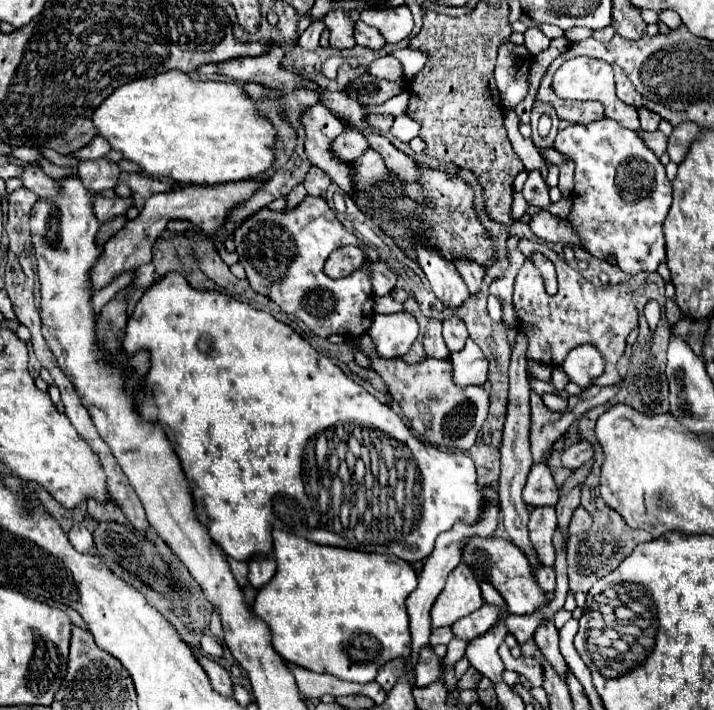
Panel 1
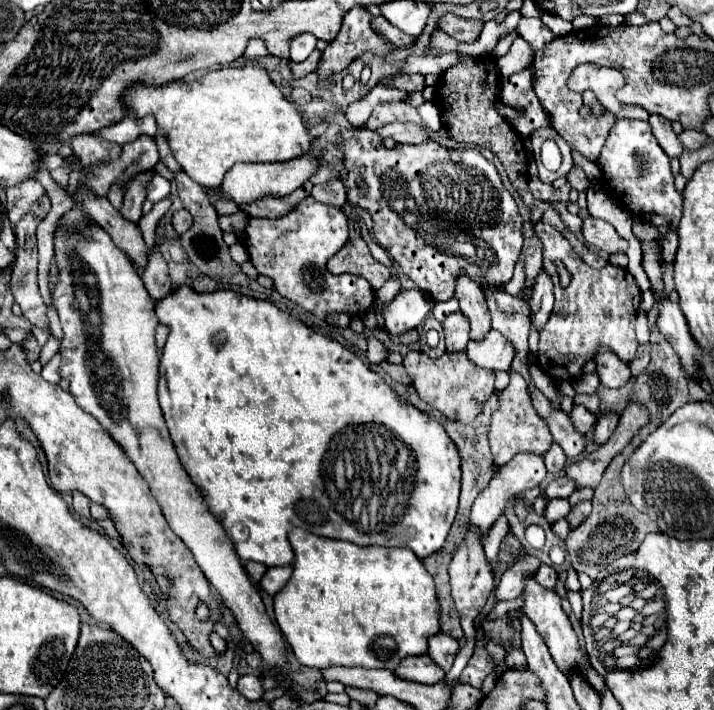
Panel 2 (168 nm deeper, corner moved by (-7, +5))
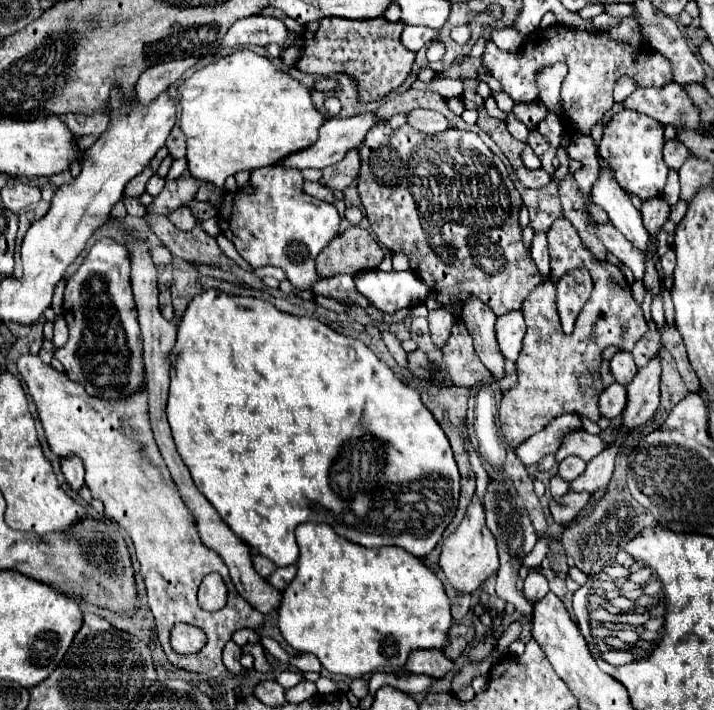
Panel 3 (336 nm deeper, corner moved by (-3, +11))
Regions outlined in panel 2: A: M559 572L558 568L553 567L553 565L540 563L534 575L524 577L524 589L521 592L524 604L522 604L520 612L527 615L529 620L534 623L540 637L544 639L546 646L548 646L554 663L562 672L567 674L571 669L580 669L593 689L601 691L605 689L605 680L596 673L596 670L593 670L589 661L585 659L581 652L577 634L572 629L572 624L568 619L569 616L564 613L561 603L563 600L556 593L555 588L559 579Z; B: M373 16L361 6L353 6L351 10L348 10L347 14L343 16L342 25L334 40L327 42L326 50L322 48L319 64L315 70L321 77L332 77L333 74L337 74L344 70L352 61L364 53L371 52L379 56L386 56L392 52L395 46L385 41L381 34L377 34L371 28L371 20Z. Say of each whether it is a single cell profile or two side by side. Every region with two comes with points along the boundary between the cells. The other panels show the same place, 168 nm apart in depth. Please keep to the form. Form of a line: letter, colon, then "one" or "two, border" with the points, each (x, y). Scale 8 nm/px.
A: two, border (533, 575), (541, 585), (554, 589)
B: one

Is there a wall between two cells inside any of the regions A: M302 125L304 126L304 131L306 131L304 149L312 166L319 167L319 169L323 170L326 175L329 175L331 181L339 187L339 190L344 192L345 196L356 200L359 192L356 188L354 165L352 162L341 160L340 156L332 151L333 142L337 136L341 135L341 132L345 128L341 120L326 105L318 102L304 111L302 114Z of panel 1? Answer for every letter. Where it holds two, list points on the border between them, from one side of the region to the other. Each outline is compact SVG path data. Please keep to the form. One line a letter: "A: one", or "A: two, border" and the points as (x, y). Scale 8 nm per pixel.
A: one

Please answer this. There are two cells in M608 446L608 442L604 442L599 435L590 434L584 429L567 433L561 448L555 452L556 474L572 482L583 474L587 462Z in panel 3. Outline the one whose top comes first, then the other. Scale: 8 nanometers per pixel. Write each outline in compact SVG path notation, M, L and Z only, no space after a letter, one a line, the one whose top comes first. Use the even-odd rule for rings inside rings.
M584 429L572 431L567 433L561 448L555 452L555 463L562 462L568 456L577 456L587 463L608 446L608 442L604 442L599 435L590 434Z
M568 456L564 458L562 462L557 463L557 475L561 476L561 479L567 480L567 482L572 482L583 474L587 463L584 459L580 459L577 456Z

